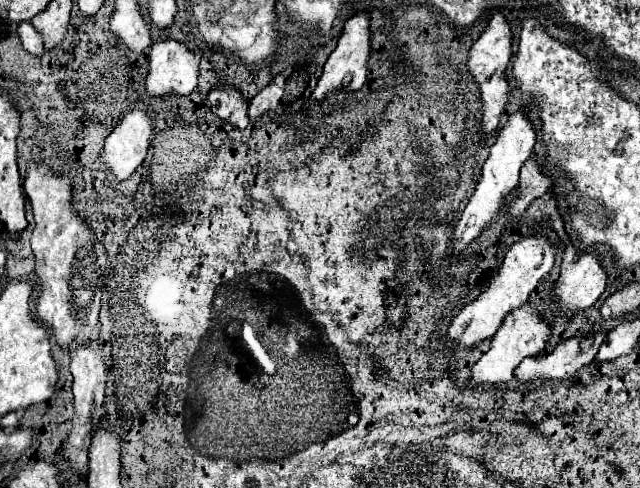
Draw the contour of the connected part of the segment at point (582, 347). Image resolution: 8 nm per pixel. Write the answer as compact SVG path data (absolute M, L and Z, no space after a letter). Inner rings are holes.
M596 333L596 337L568 337L560 341L550 353L540 357L524 359L516 377L520 381L540 381L540 379L572 379L576 371L596 359L598 347L602 345L606 333Z

